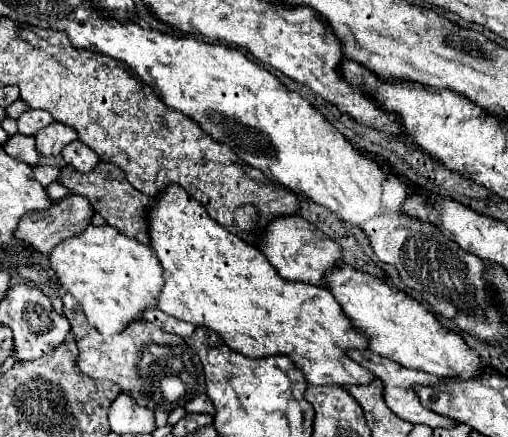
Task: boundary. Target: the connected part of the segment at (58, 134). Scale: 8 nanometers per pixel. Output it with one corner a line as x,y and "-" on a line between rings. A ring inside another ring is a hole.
52,122
44,130
40,130
34,138
36,138
36,148
42,156
58,156
64,150
64,146
68,146
78,138
78,134
70,126

